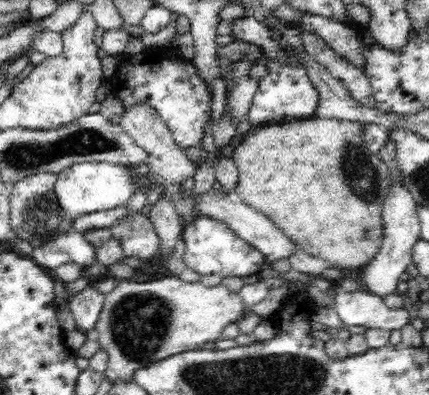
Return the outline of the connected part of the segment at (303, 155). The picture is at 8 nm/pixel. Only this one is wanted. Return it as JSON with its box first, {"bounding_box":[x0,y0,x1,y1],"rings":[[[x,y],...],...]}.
{"bounding_box":[231,116,393,271],"rings":[[[316,116],[309,119],[292,119],[289,122],[268,123],[266,128],[251,128],[250,132],[243,136],[239,144],[234,145],[231,159],[237,168],[238,180],[235,188],[235,195],[242,202],[265,215],[284,236],[294,241],[299,249],[318,259],[326,260],[332,268],[342,271],[361,271],[368,263],[378,255],[380,246],[384,240],[384,224],[382,221],[382,209],[385,207],[385,198],[389,195],[389,188],[392,187],[393,179],[390,174],[390,165],[383,161],[378,154],[373,155],[367,150],[362,139],[362,122],[348,119],[326,119]]]}

